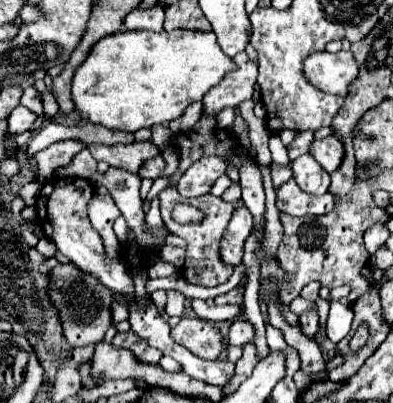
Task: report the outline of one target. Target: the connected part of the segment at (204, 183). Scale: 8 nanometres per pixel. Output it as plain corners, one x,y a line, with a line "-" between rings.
204,156
198,158
180,178
176,190
184,198
198,198
210,192
212,184
226,172
226,164
222,158

